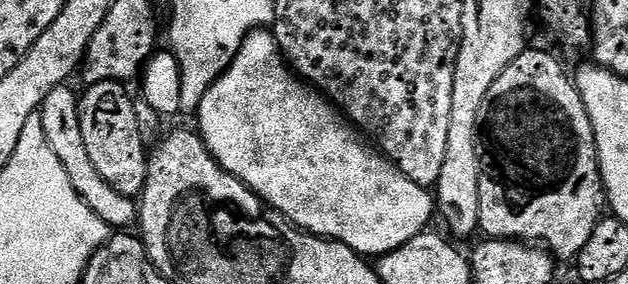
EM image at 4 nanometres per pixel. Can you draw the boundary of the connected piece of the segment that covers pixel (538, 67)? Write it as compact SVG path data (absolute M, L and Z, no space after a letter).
M534 46L527 47L526 51L511 62L508 70L492 82L492 90L488 90L488 98L484 98L484 106L480 106L478 119L478 153L480 154L480 222L479 229L487 237L496 240L520 240L523 242L537 242L545 246L559 261L573 261L588 246L588 238L592 238L592 230L603 220L608 208L606 190L602 187L602 175L598 169L598 151L596 138L592 130L592 122L588 118L588 110L578 93L577 83L562 69L562 64L550 52L541 52Z

